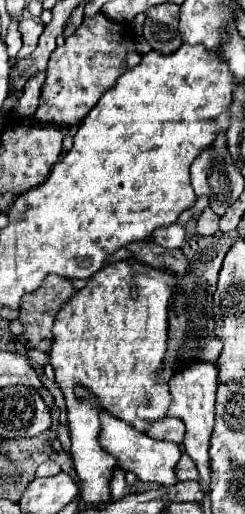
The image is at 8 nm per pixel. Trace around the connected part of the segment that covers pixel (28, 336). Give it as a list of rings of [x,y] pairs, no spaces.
[[[46,276],[38,290],[26,294],[20,304],[20,324],[24,332],[18,337],[26,350],[52,350],[52,324],[60,310],[60,304],[68,300],[70,292],[76,292],[70,282],[60,276]]]

